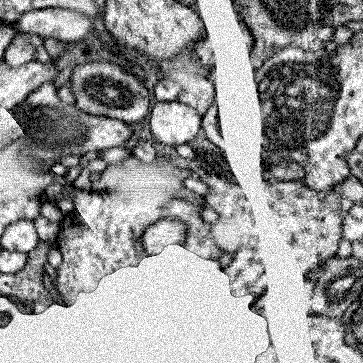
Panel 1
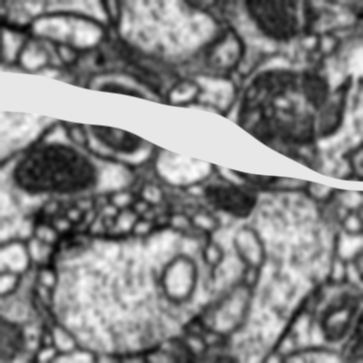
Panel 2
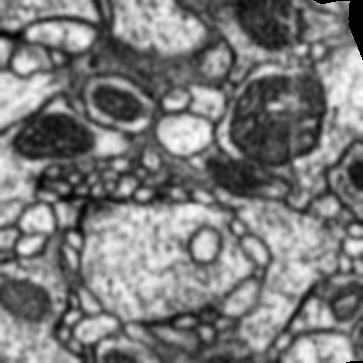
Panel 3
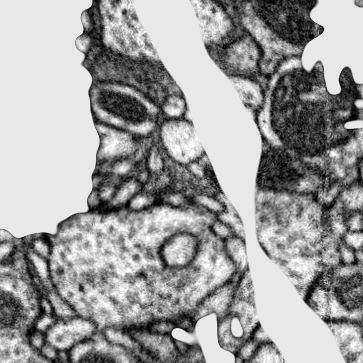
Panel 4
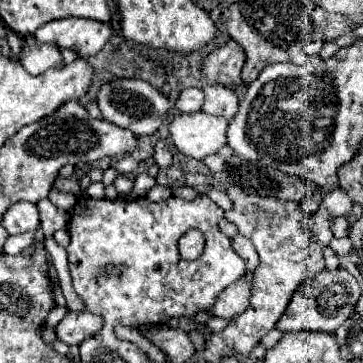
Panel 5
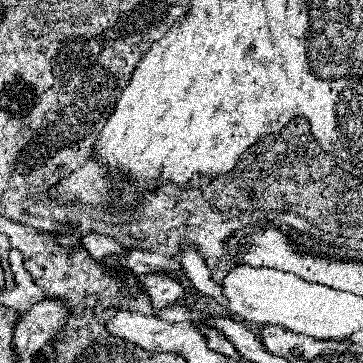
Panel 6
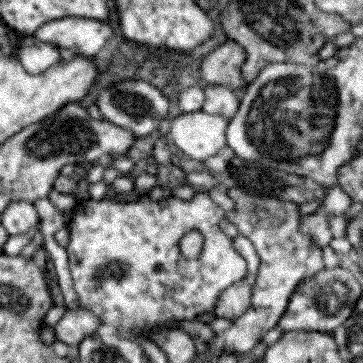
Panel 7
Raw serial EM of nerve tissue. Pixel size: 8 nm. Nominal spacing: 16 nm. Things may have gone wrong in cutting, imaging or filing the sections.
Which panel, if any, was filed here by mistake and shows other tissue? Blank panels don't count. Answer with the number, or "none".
6

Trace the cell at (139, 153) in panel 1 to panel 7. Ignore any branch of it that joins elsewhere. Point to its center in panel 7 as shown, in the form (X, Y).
(162, 154)

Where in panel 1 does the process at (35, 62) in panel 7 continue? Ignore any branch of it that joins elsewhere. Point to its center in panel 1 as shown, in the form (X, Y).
(25, 49)

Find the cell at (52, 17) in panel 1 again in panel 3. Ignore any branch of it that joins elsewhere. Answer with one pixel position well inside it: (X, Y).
(76, 38)

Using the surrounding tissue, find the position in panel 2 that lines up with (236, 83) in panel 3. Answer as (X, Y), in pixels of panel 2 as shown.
(244, 74)

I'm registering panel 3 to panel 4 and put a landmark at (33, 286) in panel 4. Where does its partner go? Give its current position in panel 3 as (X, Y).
(63, 279)

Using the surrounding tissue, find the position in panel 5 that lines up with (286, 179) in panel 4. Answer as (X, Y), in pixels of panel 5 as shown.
(268, 187)

